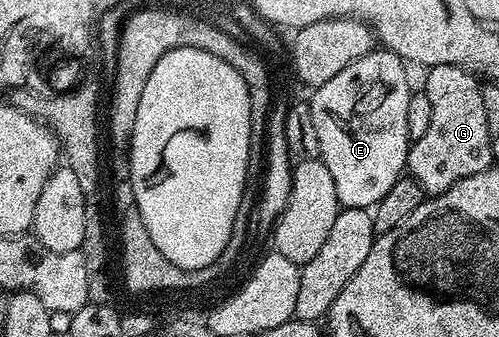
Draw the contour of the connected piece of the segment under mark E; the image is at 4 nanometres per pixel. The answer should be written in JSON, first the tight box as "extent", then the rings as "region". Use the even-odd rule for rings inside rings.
{"extent":[308,49,411,208],"region":[[[374,49],[363,57],[359,57],[351,65],[347,65],[347,69],[343,69],[343,73],[335,73],[335,77],[331,77],[331,81],[327,81],[321,87],[316,88],[312,92],[313,99],[310,98],[308,100],[308,105],[311,109],[311,122],[315,124],[315,137],[319,137],[319,158],[321,162],[327,165],[327,170],[331,173],[331,181],[335,181],[337,201],[342,208],[373,208],[387,193],[387,189],[391,189],[391,185],[395,185],[395,181],[402,178],[403,172],[406,170],[411,146],[411,140],[407,133],[407,101],[411,94],[411,86],[409,87],[409,75],[405,70],[407,70],[406,64],[394,51]]]}

